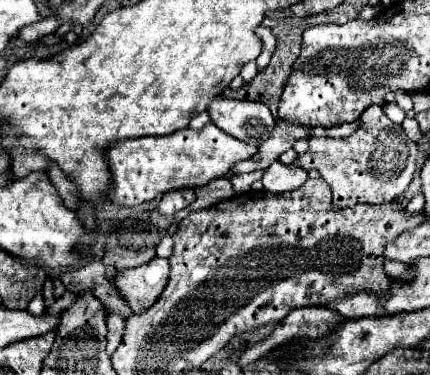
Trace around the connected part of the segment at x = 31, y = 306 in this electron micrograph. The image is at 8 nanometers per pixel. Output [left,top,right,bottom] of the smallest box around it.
[26,292,46,316]

